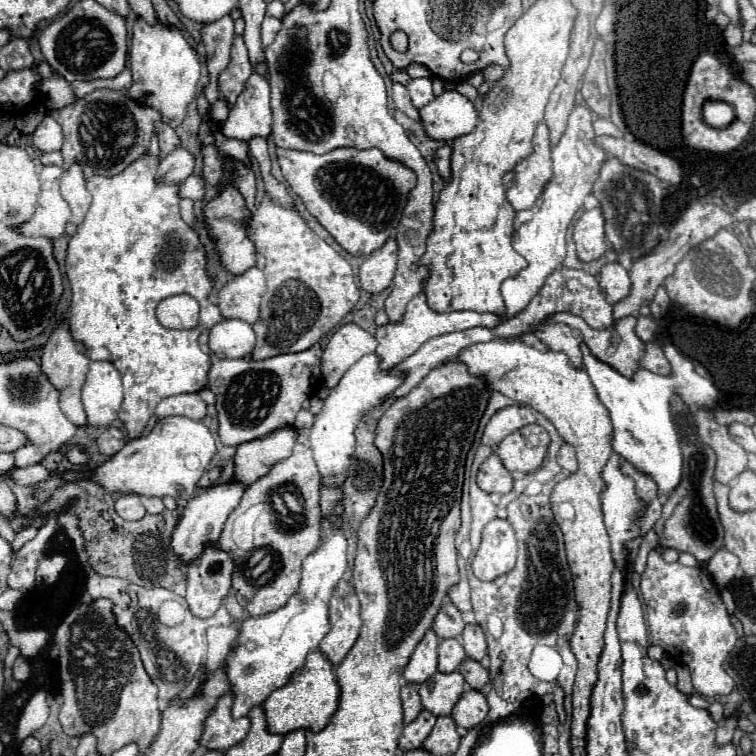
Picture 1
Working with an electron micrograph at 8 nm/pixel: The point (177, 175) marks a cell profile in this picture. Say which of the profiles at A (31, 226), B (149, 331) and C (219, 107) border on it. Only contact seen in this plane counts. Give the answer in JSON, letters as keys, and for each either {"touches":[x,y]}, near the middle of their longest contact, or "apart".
{"A":"apart","B":{"touches":[161,179]},"C":"apart"}

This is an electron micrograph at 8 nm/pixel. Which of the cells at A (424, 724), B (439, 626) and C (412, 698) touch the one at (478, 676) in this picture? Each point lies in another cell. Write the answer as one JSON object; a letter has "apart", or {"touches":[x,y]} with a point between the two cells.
{"A":"apart","B":"apart","C":"apart"}

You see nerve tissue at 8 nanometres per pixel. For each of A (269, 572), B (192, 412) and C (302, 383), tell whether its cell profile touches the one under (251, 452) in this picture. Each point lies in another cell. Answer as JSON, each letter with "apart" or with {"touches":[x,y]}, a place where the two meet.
{"A":{"touches":[273,464]},"B":"apart","C":{"touches":[276,430]}}

